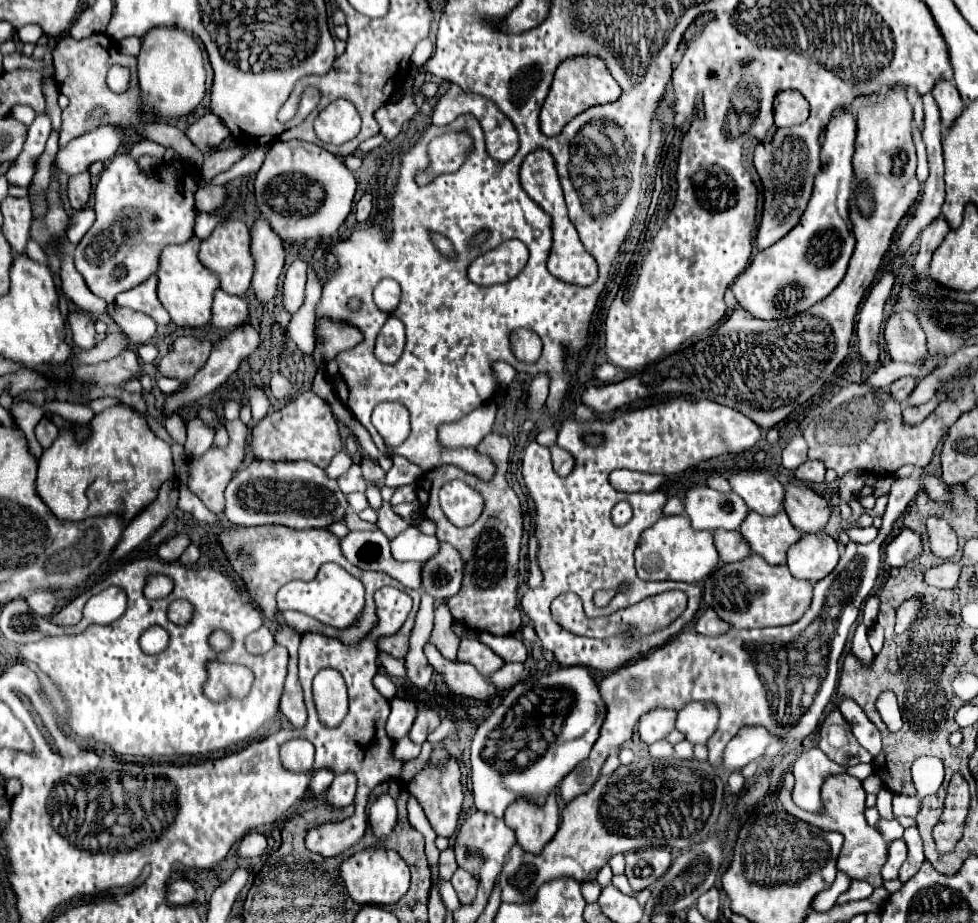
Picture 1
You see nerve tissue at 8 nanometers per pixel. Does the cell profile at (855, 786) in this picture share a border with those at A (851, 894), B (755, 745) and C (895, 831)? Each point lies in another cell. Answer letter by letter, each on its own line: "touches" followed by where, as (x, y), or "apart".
A: touches (865, 881)
B: apart
C: touches (881, 834)

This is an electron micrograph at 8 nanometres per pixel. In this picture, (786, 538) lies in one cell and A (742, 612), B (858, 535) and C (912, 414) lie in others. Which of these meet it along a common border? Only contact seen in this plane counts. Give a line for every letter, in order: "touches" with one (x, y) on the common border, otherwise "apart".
A: touches (766, 561)
B: apart
C: apart

